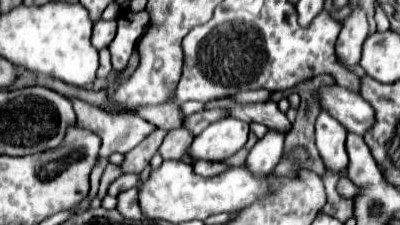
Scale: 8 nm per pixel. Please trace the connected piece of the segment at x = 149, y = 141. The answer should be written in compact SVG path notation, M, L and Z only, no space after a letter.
M160 128L154 130L138 148L130 150L128 154L124 154L124 162L120 164L120 170L124 174L126 172L142 172L148 166L150 158L158 152L164 136L166 136L166 130L160 130Z

